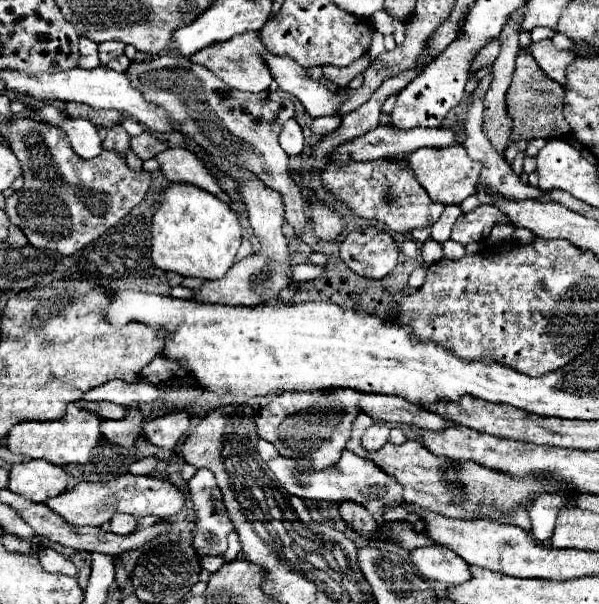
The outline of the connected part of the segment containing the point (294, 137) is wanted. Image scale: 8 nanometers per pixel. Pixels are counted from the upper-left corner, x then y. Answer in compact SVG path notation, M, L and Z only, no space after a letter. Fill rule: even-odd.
M290 118L280 130L280 146L288 156L298 156L304 150L304 134L294 118Z

